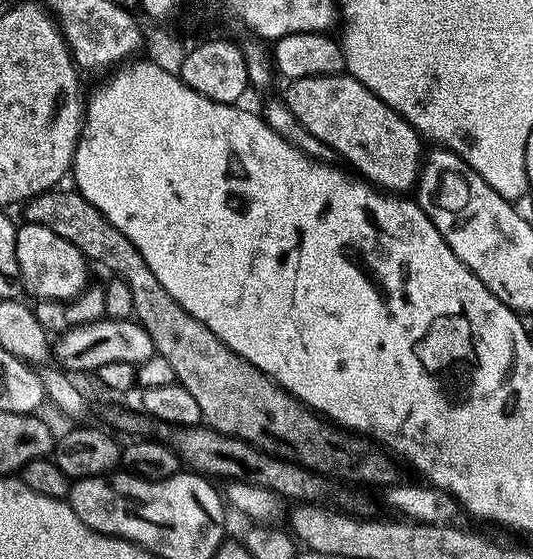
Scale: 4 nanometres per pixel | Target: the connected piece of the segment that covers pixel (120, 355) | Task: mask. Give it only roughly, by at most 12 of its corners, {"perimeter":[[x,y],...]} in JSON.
{"perimeter":[[106,318],[60,333],[55,356],[72,373],[155,355],[136,319]]}

